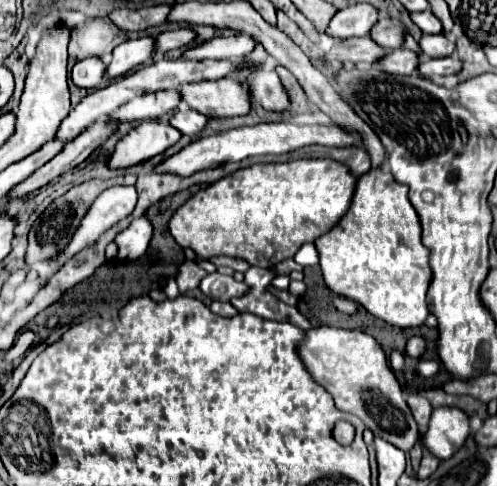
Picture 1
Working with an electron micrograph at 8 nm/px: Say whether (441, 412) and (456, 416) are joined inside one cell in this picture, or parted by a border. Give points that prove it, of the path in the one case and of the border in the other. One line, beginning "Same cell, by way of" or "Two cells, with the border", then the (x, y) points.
Same cell, by way of (449, 417)

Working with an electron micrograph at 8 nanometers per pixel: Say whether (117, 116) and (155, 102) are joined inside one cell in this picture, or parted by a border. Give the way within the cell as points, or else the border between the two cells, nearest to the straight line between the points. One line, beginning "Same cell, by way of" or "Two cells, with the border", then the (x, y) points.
Same cell, by way of (137, 109)

